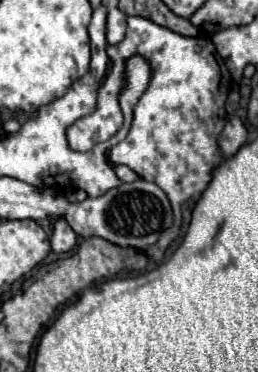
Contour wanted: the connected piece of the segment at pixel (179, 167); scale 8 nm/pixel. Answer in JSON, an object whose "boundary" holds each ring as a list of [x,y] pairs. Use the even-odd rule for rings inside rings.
{"boundary":[[[128,16],[126,38],[120,44],[108,46],[110,68],[98,90],[98,98],[116,98],[122,60],[132,54],[142,54],[152,66],[152,80],[134,108],[134,120],[128,136],[110,150],[110,160],[114,164],[126,164],[142,180],[158,184],[172,208],[174,208],[174,228],[164,232],[160,242],[146,250],[154,260],[162,258],[166,246],[178,236],[182,222],[182,204],[206,190],[212,180],[212,172],[224,162],[216,140],[224,128],[226,118],[226,94],[230,90],[230,76],[220,60],[214,44],[206,38],[186,38],[168,28],[154,24],[142,16]],[[192,70],[192,72],[190,72]],[[216,78],[216,96],[214,96]],[[228,78],[228,86],[226,86]]]}

